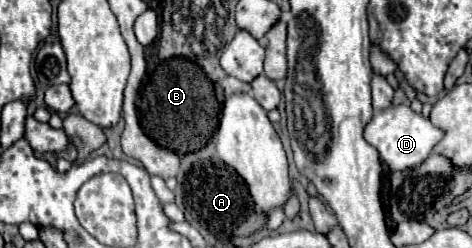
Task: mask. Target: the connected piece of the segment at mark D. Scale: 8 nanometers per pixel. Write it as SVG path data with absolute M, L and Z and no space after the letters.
M392 105L372 117L372 121L364 129L364 137L370 145L374 145L390 171L406 171L410 167L420 165L434 149L434 145L444 137L444 131L422 113L412 111L410 105Z

